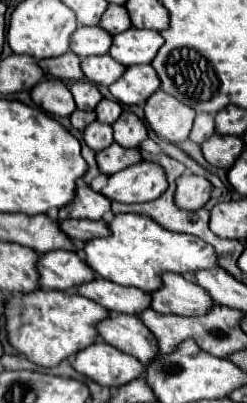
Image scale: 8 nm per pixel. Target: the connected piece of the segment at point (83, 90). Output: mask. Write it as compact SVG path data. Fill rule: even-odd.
M79 80L71 86L71 94L75 98L75 104L79 110L93 110L101 102L101 92L97 90L95 84L87 80Z

